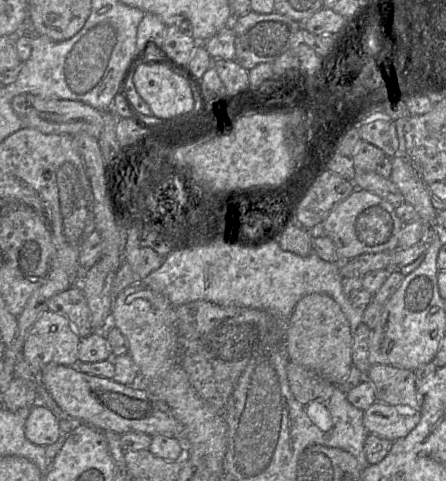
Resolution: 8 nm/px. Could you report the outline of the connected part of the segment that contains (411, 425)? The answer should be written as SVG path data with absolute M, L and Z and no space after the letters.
M376 400L368 409L364 411L363 423L369 433L374 433L391 442L407 436L419 423L421 414L413 411L409 406L401 407L400 412L394 405L389 405Z

